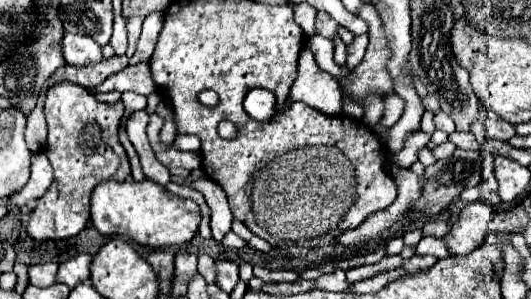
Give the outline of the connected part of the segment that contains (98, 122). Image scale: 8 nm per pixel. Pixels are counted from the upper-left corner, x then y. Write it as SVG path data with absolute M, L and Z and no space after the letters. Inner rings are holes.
M56 83L46 91L44 113L48 121L46 157L54 167L54 185L38 199L26 231L36 241L56 241L78 235L86 227L92 189L100 181L124 181L130 175L130 163L118 141L118 127L124 113L122 101L100 103L90 91L76 83Z

